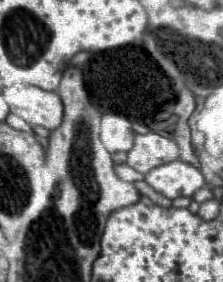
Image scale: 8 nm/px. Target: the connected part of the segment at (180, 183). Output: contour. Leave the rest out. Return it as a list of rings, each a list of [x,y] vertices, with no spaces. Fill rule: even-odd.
[[[182,160],[156,166],[146,174],[144,180],[166,198],[194,196],[204,186],[204,176],[200,174],[200,170]]]

